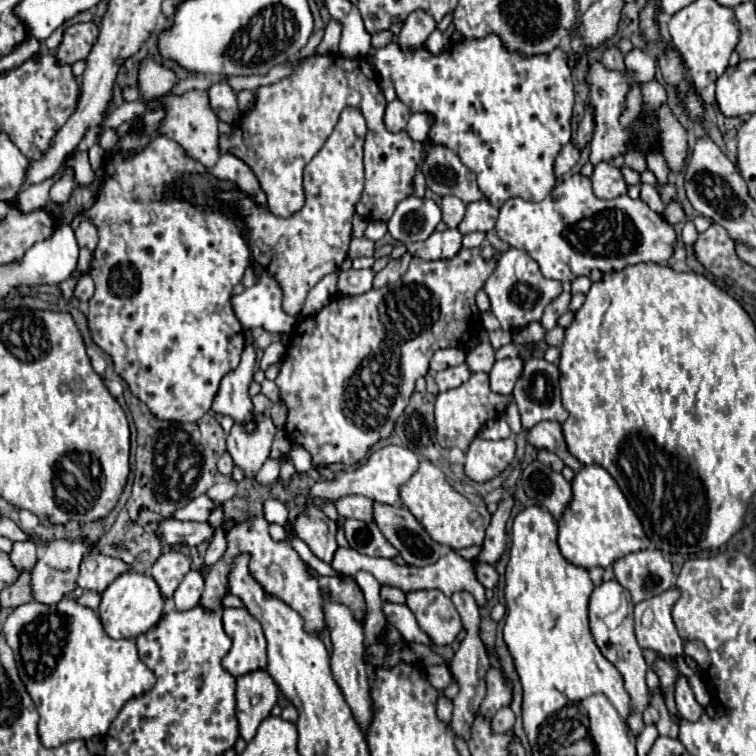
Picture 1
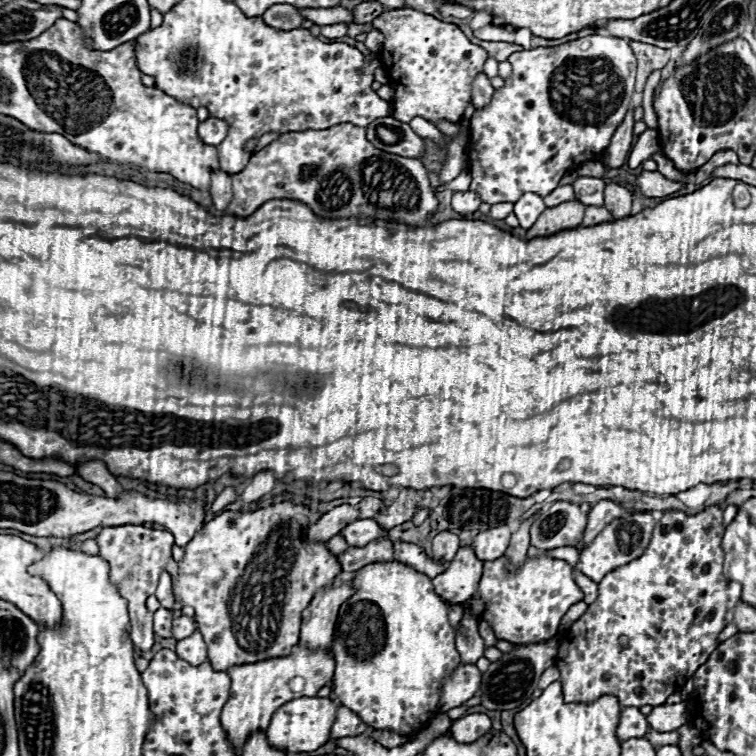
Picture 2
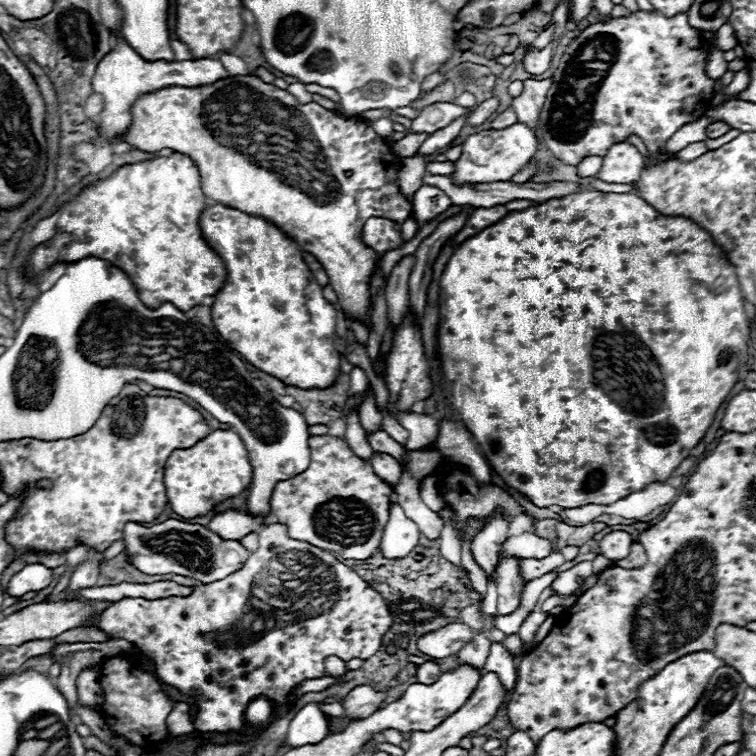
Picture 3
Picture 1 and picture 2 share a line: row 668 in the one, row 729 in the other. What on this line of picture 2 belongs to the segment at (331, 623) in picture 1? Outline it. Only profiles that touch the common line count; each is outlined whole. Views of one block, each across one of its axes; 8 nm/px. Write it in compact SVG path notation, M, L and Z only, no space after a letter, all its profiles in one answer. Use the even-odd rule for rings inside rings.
M340 706L330 736L332 736L334 740L338 740L338 738L348 738L348 736L360 736L360 734L366 732L366 728L368 728L368 726L366 726L356 714L352 714L352 710Z

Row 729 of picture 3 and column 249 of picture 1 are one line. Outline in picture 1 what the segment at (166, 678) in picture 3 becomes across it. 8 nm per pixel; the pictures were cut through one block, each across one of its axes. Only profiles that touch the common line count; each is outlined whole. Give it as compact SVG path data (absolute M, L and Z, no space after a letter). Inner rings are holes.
M358 108L342 110L334 132L330 134L322 150L304 168L306 204L290 218L274 216L266 206L258 204L252 196L240 190L214 194L218 200L230 202L244 218L252 258L280 284L284 294L282 310L286 314L298 316L308 292L322 280L322 276L340 270L348 254L352 218L356 214L354 206L360 200L364 188L362 146L366 130L366 120Z

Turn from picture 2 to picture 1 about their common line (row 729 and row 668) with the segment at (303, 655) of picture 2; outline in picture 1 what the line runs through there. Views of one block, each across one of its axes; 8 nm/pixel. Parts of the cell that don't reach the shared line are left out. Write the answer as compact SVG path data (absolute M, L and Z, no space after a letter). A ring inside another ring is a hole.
M224 608L224 630L232 638L232 648L222 660L222 668L234 678L266 670L266 638L260 622L246 610Z

